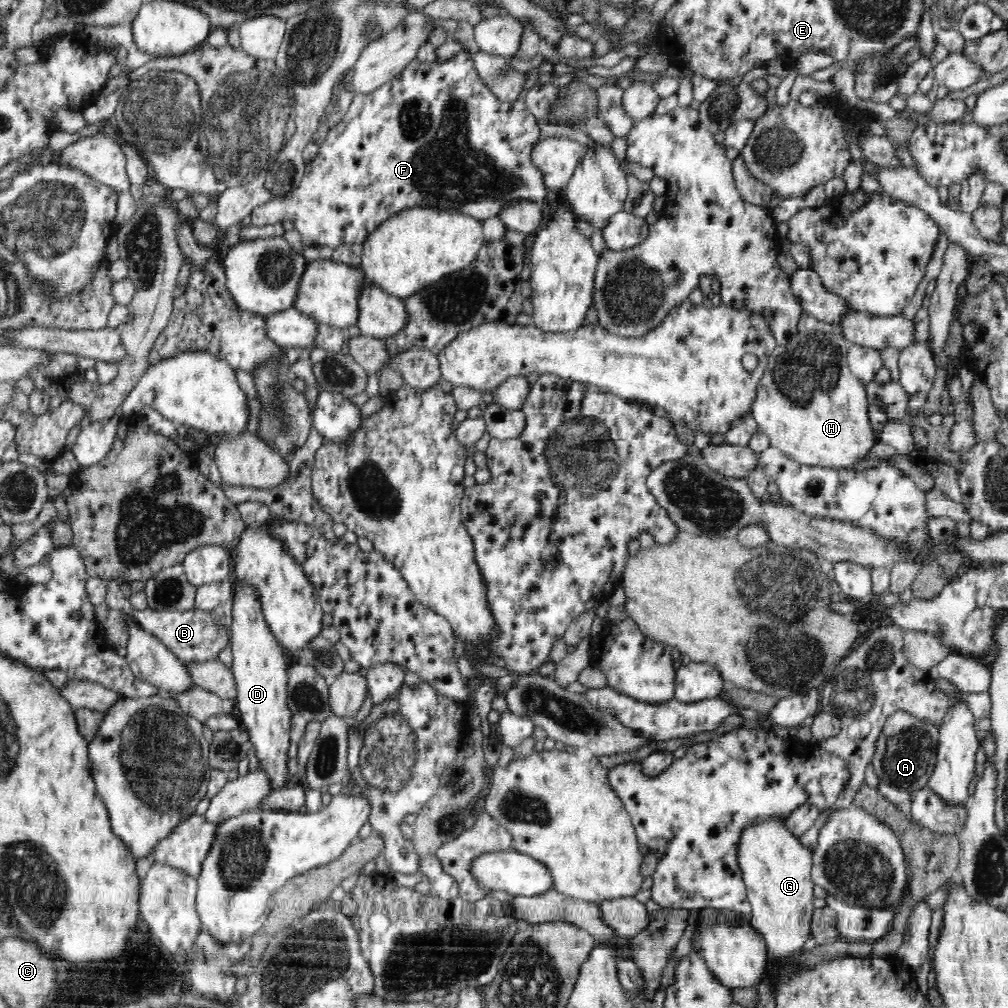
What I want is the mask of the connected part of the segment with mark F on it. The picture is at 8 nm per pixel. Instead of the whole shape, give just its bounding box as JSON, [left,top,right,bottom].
[251,50,548,250]

